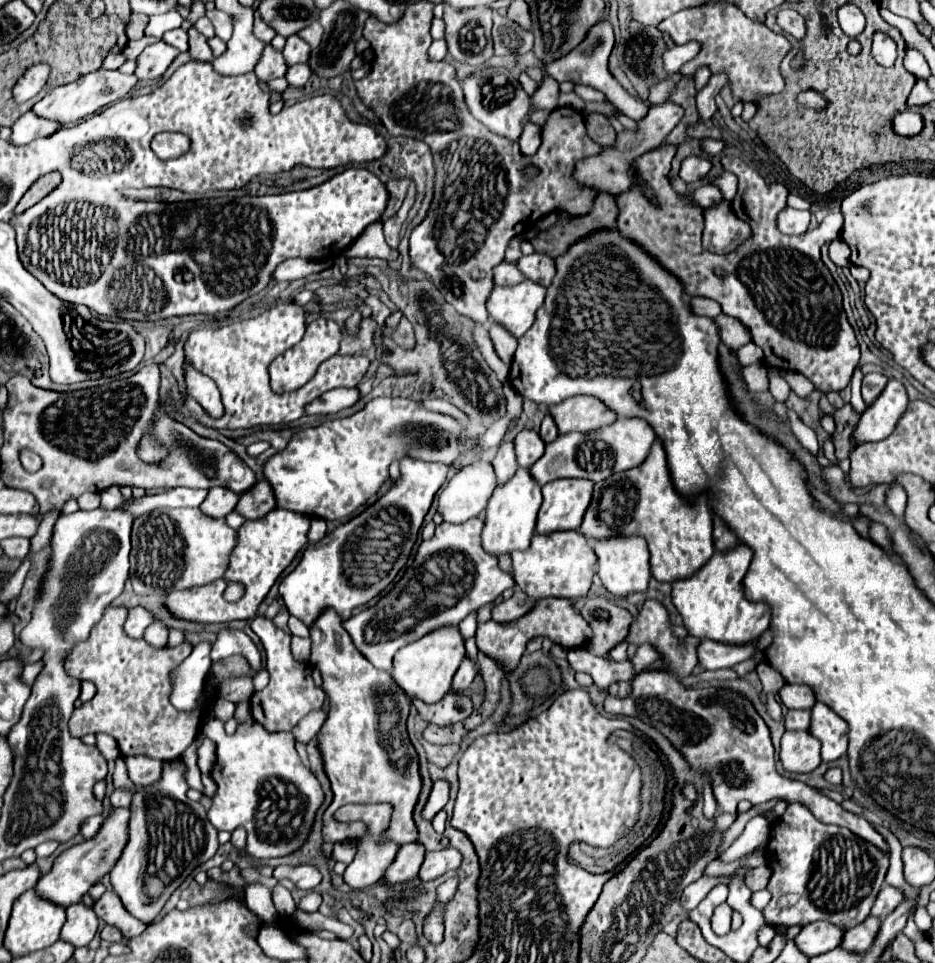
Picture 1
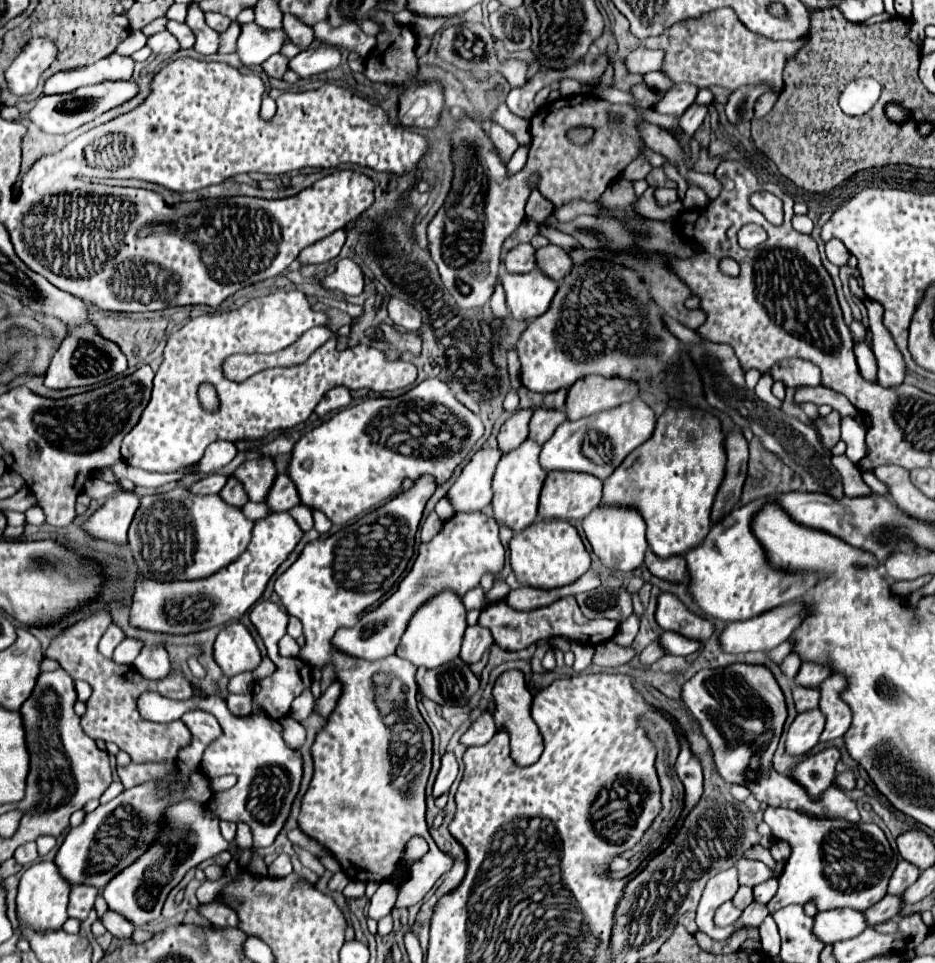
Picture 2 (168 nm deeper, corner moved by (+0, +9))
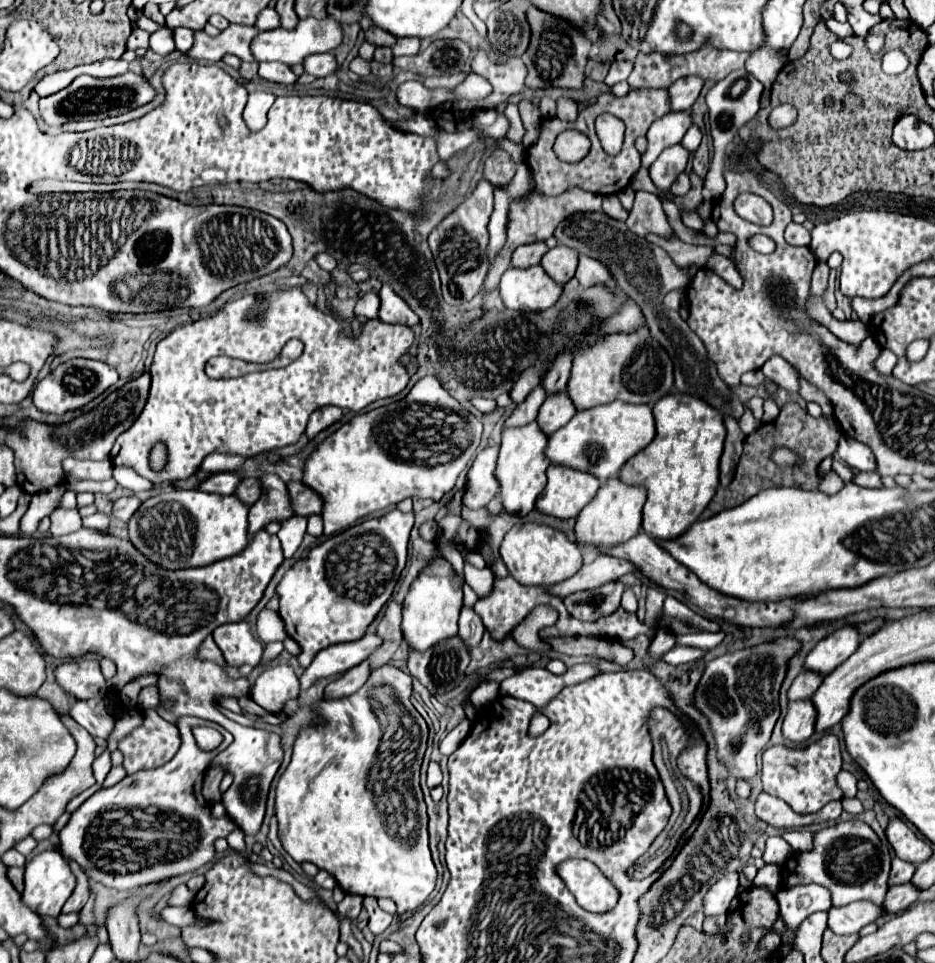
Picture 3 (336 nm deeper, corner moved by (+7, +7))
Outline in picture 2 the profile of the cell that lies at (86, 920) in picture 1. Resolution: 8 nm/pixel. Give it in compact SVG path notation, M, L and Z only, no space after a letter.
M74 885L70 891L70 903L68 903L68 917L74 917L78 921L84 921L90 913L90 909L94 907L94 899L96 899L98 891L96 887L88 887L88 885Z

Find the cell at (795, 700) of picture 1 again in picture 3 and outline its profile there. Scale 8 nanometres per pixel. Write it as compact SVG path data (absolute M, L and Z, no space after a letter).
M845 623L837 627L829 637L817 643L817 647L807 655L805 669L817 671L821 675L831 673L835 667L839 667L855 649L859 647L859 631L855 625Z

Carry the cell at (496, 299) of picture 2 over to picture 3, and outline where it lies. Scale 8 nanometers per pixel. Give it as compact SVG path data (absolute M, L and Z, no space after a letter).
M495 189L495 211L489 221L489 259L493 261L497 251L505 243L505 223L507 223L507 193Z

